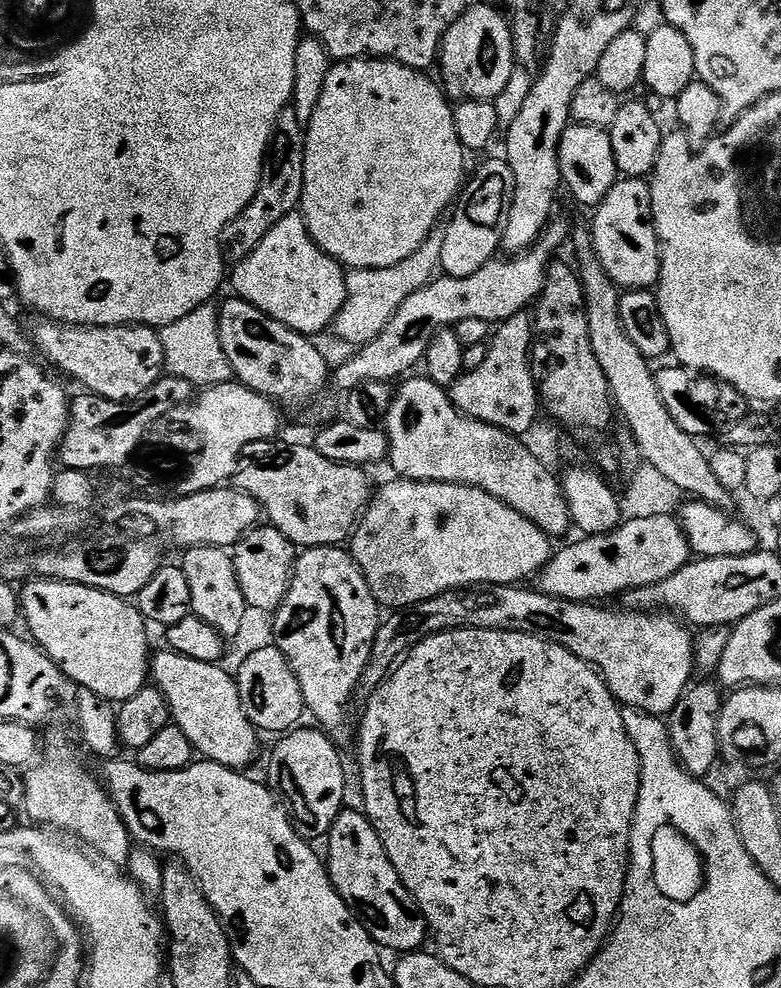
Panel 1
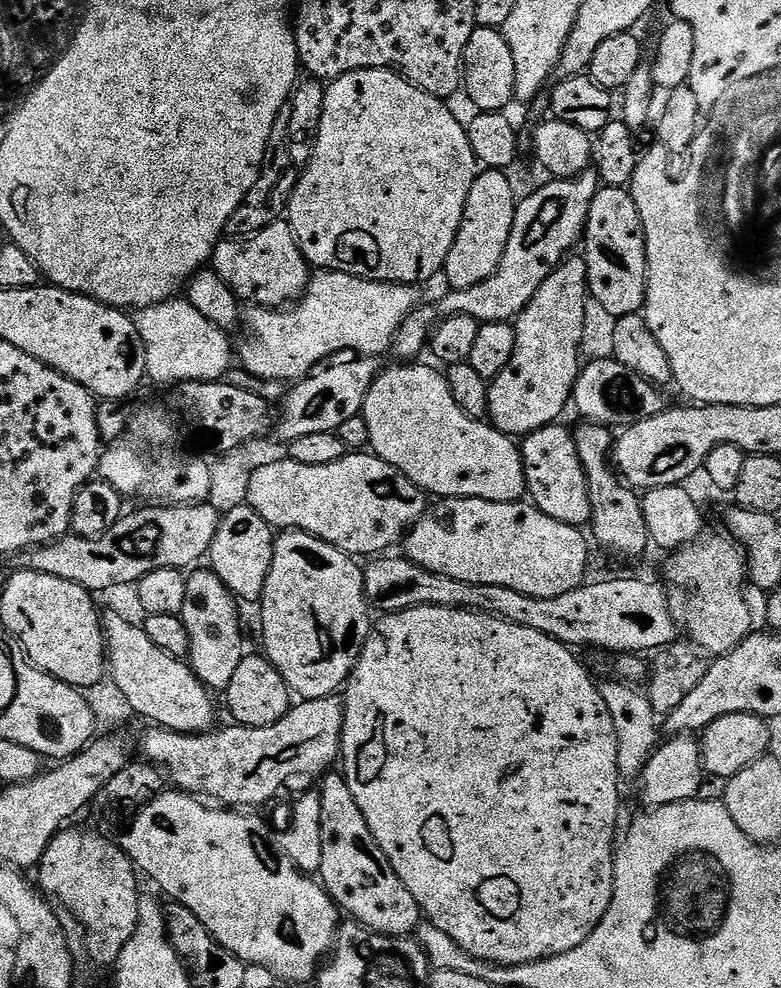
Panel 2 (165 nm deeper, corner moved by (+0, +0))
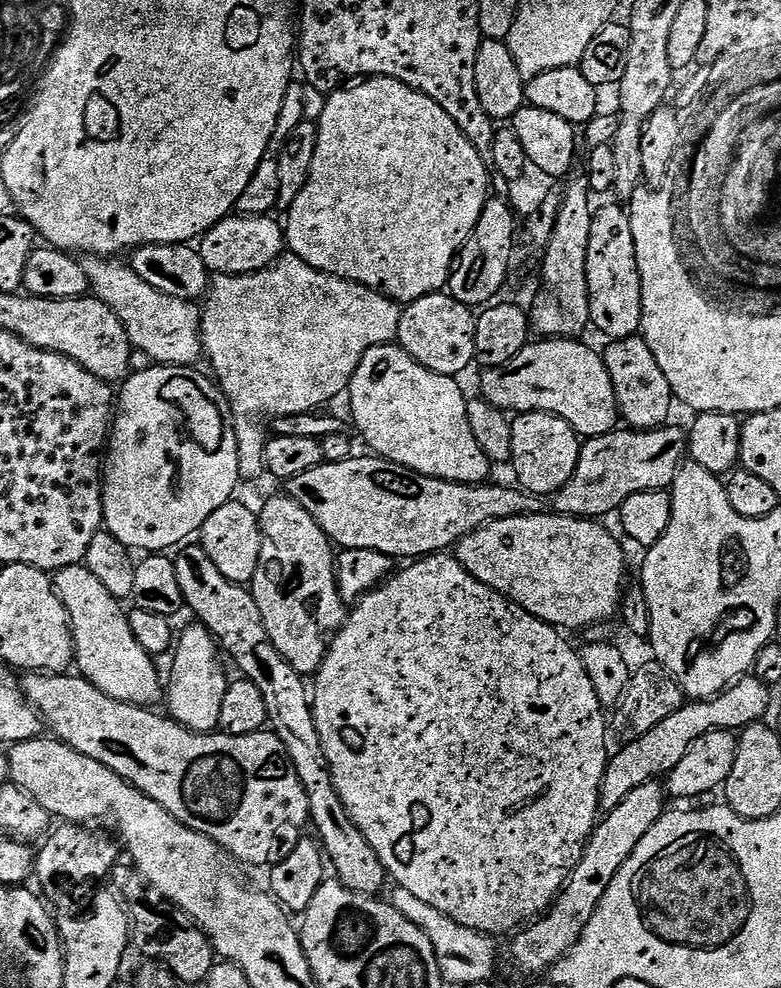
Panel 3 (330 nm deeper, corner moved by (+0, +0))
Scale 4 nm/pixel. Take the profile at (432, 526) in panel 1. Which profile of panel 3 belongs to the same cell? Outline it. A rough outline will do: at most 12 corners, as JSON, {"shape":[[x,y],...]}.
{"shape":[[592,518],[491,520],[456,561],[557,630],[615,617],[624,548]]}

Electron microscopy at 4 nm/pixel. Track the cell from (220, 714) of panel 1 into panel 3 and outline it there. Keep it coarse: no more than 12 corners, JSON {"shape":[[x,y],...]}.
{"shape":[[83,564],[54,583],[79,675],[155,705],[162,676],[121,601]]}

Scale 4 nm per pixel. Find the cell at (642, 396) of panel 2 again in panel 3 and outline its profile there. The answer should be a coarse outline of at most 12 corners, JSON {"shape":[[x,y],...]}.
{"shape":[[533,339],[484,368],[479,395],[549,412],[581,438],[617,431],[604,357]]}

